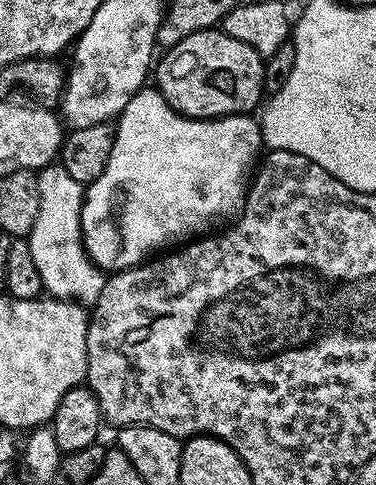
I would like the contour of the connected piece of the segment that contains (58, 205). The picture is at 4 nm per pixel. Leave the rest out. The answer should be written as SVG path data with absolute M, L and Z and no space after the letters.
M51 163L39 170L38 182L40 212L26 240L42 288L55 300L71 300L84 307L93 307L97 305L106 286L106 275L90 260L82 239L82 203L85 200L85 186L72 179L72 175L69 175L60 163Z

